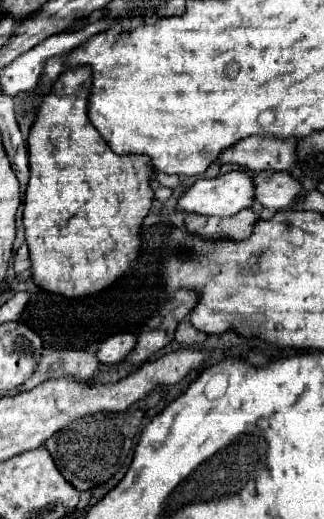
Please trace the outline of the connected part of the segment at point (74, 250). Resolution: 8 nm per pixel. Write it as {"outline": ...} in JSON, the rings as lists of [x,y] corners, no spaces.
{"outline":[[[76,65],[76,67],[68,67],[60,73],[60,77],[50,85],[50,91],[40,99],[38,105],[38,113],[36,113],[36,121],[30,127],[30,135],[28,135],[28,161],[30,161],[30,181],[28,181],[28,189],[26,189],[26,205],[24,205],[24,231],[26,231],[26,243],[30,247],[30,259],[32,259],[32,277],[34,281],[52,293],[64,295],[64,297],[84,297],[84,295],[92,295],[98,293],[106,287],[110,287],[132,263],[132,259],[136,257],[138,249],[140,249],[140,237],[138,237],[138,227],[142,223],[142,219],[148,215],[154,193],[150,187],[150,181],[154,177],[154,167],[152,167],[152,159],[148,155],[118,155],[110,149],[110,145],[102,139],[102,135],[98,133],[98,129],[92,125],[90,117],[88,117],[88,103],[90,103],[90,95],[92,95],[92,69],[88,65]]]}

